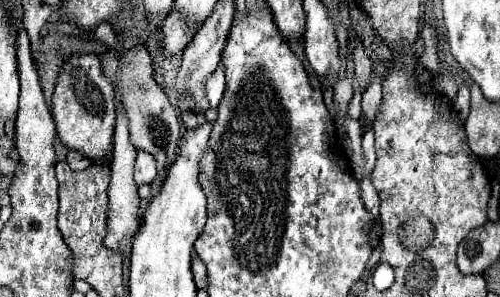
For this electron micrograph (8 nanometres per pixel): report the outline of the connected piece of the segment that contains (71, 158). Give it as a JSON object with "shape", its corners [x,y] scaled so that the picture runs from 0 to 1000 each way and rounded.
{"shape":[[[138,508],[138,515],[134,515],[134,549],[138,549],[142,569],[166,576],[166,569],[174,569],[174,562],[182,556],[182,535],[170,535],[166,522],[158,522],[158,515],[150,515],[150,508]]]}

